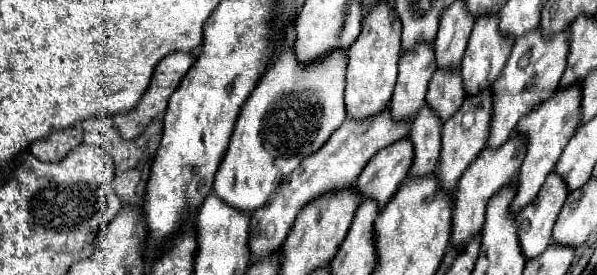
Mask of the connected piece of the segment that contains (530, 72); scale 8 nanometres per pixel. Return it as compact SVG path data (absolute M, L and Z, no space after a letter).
M530 33L530 37L522 37L512 47L512 55L506 61L506 69L502 77L492 87L492 119L486 147L498 149L510 137L510 129L528 113L532 113L540 103L544 103L554 89L566 67L566 33L562 37L544 39L540 33Z

